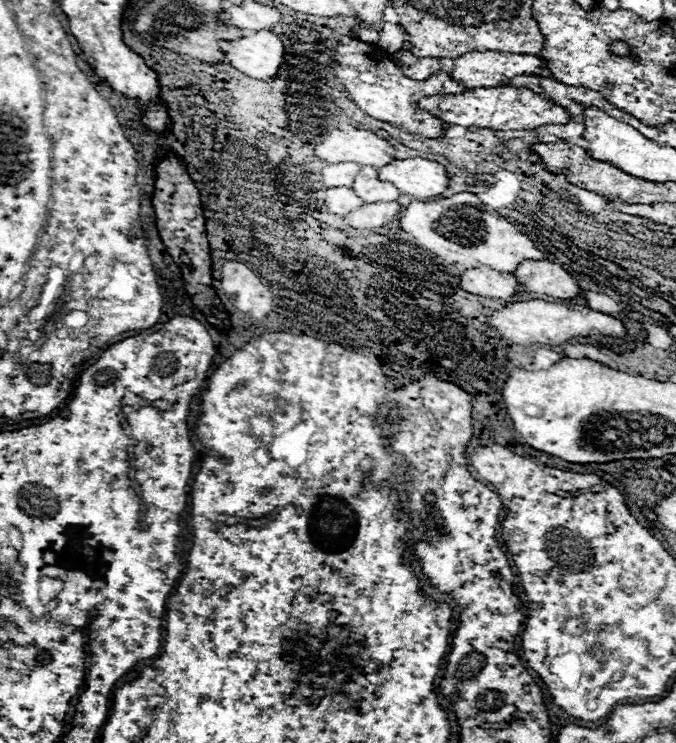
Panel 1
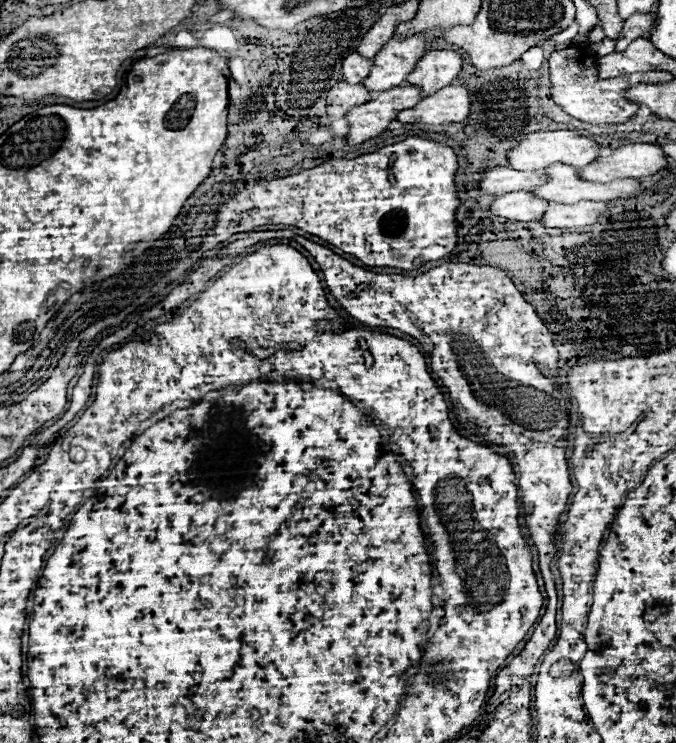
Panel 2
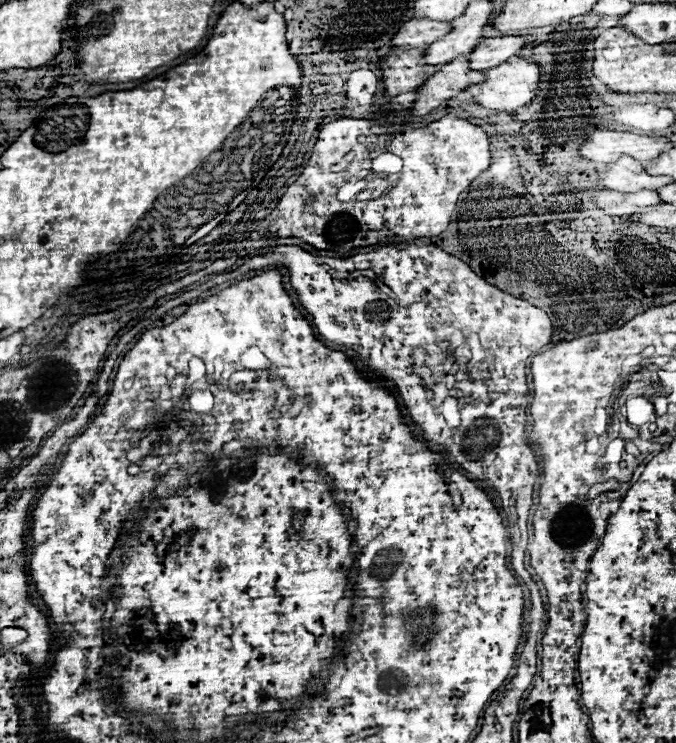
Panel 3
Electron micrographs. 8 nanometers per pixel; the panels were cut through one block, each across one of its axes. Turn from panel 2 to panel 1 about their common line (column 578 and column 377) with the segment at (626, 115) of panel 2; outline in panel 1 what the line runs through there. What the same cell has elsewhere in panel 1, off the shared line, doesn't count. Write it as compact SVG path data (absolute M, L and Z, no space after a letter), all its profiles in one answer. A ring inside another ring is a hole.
M342 36L336 42L334 76L338 82L342 82L350 100L360 110L364 110L366 114L370 114L372 118L376 118L380 122L390 122L394 126L402 126L402 128L406 128L406 132L418 134L424 138L438 138L440 132L444 130L444 124L442 124L442 120L434 118L434 114L428 114L426 110L418 108L418 102L424 96L460 94L462 90L466 90L462 84L454 82L444 70L438 70L438 74L432 74L428 80L406 78L396 68L396 64L392 62L392 58L386 52L382 52L378 46L358 42L356 38L350 38L350 36Z

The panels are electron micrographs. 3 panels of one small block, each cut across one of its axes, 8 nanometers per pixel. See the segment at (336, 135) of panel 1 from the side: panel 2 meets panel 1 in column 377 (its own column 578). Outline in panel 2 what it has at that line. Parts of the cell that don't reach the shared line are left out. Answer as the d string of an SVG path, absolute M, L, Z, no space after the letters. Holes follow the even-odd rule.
M552 130L552 132L532 132L528 134L518 148L508 152L508 162L514 170L544 170L552 164L570 164L576 168L584 168L600 156L602 146L592 138L578 136L572 130Z

